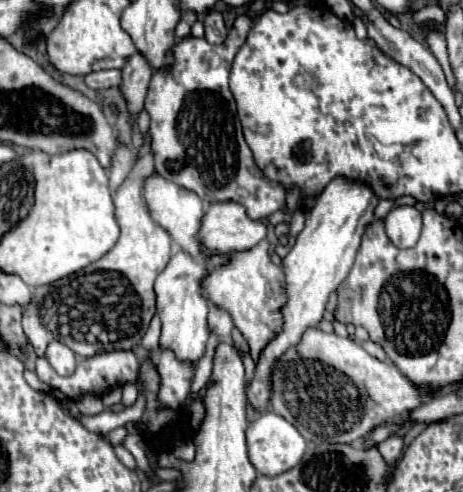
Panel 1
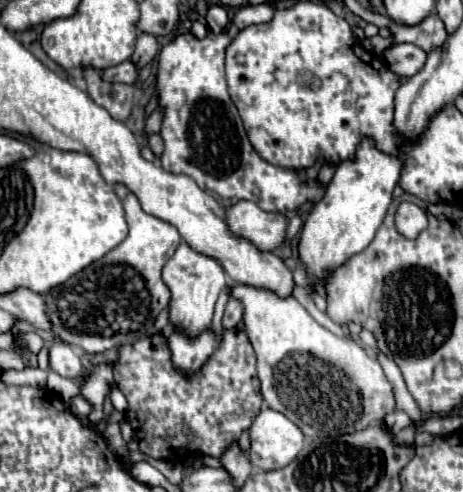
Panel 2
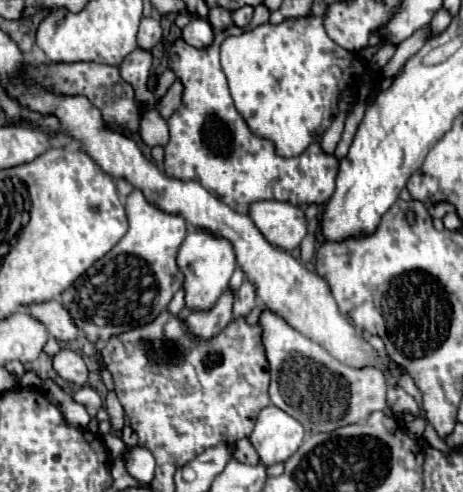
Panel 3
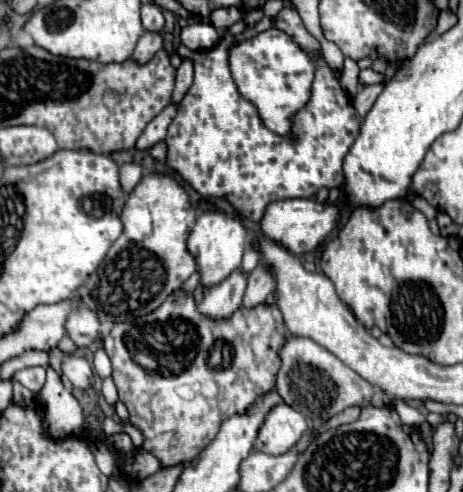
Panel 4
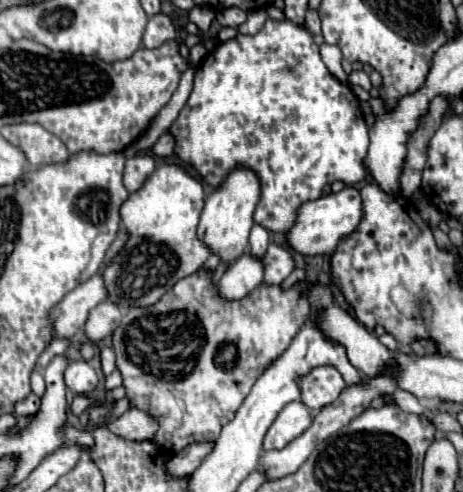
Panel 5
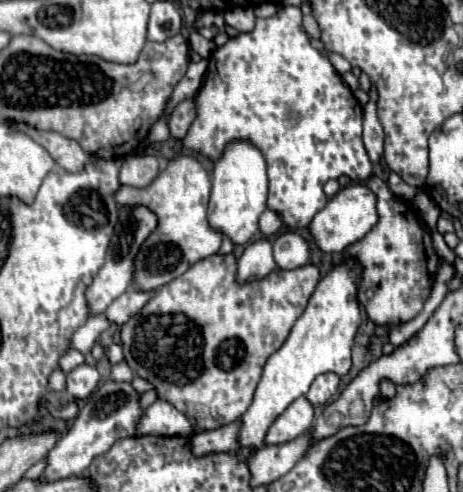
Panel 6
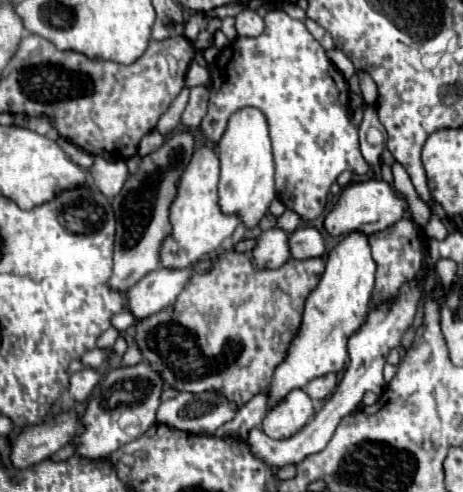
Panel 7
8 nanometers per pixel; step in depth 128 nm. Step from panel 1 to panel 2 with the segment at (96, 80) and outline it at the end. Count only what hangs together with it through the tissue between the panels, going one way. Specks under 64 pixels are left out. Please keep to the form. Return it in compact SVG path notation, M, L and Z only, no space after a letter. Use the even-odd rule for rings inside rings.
M126 60L118 66L112 66L112 68L106 68L102 70L102 80L106 82L122 82L122 84L134 84L136 82L136 76L138 76L138 68Z

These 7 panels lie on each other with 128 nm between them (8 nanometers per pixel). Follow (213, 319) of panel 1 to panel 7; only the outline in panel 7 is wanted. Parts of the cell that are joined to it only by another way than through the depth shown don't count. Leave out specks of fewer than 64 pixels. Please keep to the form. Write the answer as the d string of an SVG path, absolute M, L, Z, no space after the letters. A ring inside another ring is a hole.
M300 226L296 232L288 236L290 258L294 260L308 260L324 254L324 240L322 234L312 226Z

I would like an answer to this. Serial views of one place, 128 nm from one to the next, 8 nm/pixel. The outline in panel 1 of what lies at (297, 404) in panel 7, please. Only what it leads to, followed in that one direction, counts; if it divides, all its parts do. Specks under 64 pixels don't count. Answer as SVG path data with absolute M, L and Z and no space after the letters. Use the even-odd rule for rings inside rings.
M272 410L260 414L248 426L246 440L248 440L250 462L258 470L258 474L262 474L262 476L278 476L290 468L294 468L306 452L306 440L302 438L302 434L288 420L284 420L280 414L272 412Z

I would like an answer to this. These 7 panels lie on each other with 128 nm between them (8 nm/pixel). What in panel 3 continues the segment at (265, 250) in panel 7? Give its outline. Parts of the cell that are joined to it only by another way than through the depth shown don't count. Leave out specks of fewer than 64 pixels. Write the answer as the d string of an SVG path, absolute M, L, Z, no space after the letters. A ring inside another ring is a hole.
M224 290L224 294L210 312L192 312L184 324L186 332L194 340L210 340L216 334L220 334L220 330L224 330L230 320L232 320L232 294Z

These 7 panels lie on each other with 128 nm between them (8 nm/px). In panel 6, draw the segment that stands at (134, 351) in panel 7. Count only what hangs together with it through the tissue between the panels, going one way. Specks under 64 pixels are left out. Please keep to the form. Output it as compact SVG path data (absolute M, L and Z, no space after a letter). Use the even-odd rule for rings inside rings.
M120 362L112 368L112 380L116 382L130 382L134 378L134 372L128 368L126 362Z

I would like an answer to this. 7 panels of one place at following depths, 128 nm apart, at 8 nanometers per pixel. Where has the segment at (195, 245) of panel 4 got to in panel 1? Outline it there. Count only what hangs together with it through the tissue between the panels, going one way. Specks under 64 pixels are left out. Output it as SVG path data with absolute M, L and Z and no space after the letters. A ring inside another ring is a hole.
M176 252L154 282L156 314L162 320L160 348L172 350L178 360L192 364L196 364L204 356L206 340L208 340L208 324L206 324L208 300L204 300L198 286L198 280L204 274L206 274L206 266L202 262L196 262L186 252Z

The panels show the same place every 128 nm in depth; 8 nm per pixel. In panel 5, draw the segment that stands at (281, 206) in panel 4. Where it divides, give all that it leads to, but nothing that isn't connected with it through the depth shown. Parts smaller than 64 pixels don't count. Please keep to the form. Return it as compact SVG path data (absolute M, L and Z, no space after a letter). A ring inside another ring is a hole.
M346 186L344 190L336 194L322 196L318 200L304 202L296 210L296 220L292 228L286 232L286 244L304 256L316 256L316 254L332 254L336 250L336 244L342 236L356 230L358 222L362 218L362 200L360 192L352 186Z

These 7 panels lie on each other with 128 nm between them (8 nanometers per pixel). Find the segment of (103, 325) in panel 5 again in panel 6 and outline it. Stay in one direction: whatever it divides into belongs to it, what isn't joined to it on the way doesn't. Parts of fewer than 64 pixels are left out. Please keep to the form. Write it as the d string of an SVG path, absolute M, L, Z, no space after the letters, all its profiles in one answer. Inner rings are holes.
M126 290L122 296L118 296L108 308L106 308L106 318L112 324L122 326L132 314L136 314L152 296L152 292L136 292L136 290Z

